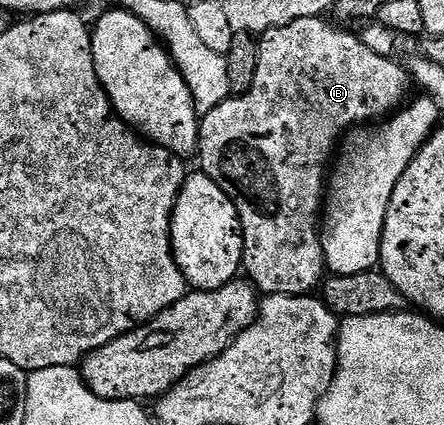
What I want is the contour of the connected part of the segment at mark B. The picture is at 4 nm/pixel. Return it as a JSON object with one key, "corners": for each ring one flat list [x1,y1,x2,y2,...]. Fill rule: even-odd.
{"corners":[[323,17,297,19,288,25,263,32,258,38,259,58,255,61,255,78,252,79,247,93,241,94,240,97,238,95,228,97,220,105,213,107,213,111,202,114,199,122,197,158,199,157,200,163,203,164,200,165,202,172,206,173,209,179,213,179,213,183,217,183,217,187,221,187,221,191,225,191,225,195,229,195,229,199,237,207,237,215,241,219,243,228,241,269,246,280,250,281,263,295,276,293,290,297,306,297,314,294,322,286,325,280,325,262,321,240,321,210,325,205,325,170,332,164,333,154,344,134,356,127,378,122,392,111,398,110,404,104,403,96,407,93,407,85,409,86,409,74,402,64,398,65,398,60,377,55,377,51,369,51,369,47,365,47,362,36,355,34,354,37,353,34,343,30,346,28,336,27,330,20,328,21]]}

